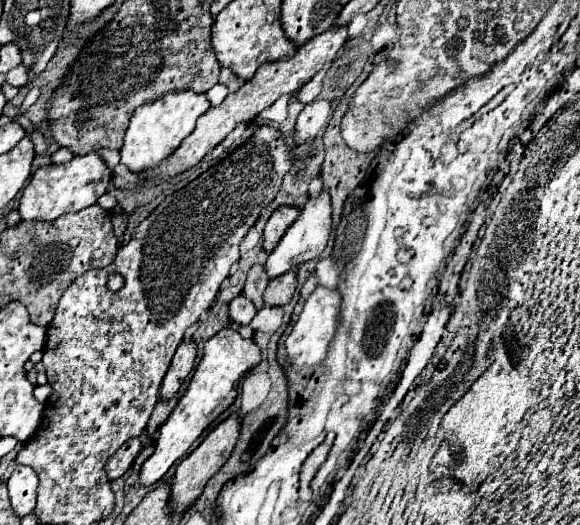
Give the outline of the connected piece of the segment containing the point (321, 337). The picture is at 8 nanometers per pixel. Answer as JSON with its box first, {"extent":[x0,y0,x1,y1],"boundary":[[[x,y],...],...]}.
{"extent":[286,286,340,372],"boundary":[[[316,286],[316,290],[310,294],[298,322],[294,324],[294,330],[286,338],[288,362],[292,364],[294,370],[300,372],[304,366],[320,366],[322,364],[322,360],[326,358],[326,348],[328,348],[328,344],[330,344],[330,340],[336,332],[338,306],[340,306],[340,296],[338,296],[336,290]]]}

